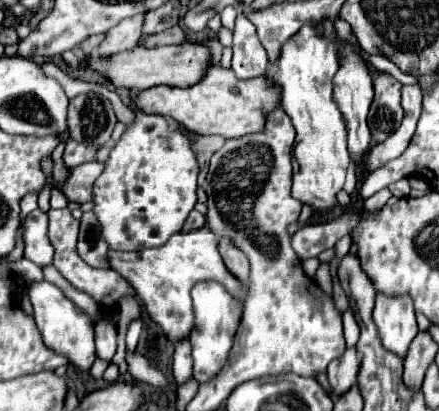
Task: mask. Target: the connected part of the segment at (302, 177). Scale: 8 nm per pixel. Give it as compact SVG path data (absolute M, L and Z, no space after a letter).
M305 26L283 44L277 72L271 78L283 88L281 108L293 120L297 130L293 148L293 198L311 206L315 214L327 214L337 206L337 194L343 190L349 166L347 130L331 96L337 70L335 44L327 38L319 38L311 26Z

